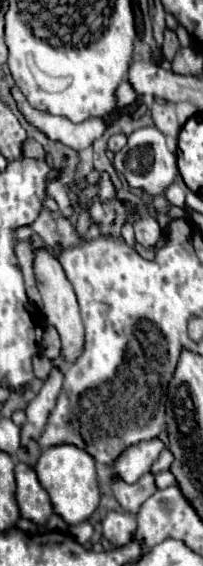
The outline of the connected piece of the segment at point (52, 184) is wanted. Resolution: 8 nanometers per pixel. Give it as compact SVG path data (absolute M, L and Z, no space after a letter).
M52 177L46 179L46 195L52 197L58 203L58 207L60 207L64 217L72 215L72 205L70 205L70 199L66 195L66 189L56 179L52 179Z

